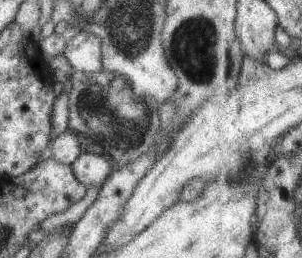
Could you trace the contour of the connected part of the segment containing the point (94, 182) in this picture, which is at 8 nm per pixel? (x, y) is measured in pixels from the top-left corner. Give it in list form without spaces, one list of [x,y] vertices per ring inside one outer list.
[[[80,153],[70,166],[75,179],[86,188],[98,188],[112,172],[105,157],[93,153]]]

